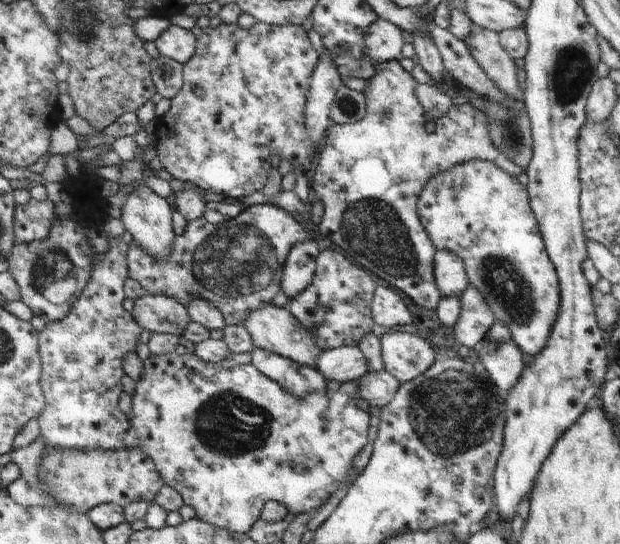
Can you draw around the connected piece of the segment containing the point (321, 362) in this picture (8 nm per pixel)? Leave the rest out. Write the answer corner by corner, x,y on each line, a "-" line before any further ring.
338,347
320,351
314,369
320,371
324,379
334,379
338,383
360,379
368,373
366,359
358,347

